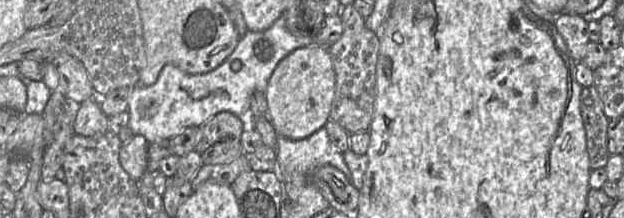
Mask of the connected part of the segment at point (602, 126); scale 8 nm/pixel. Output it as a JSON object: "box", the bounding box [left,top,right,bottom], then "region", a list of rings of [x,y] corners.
{"box":[581,85,608,171],"region":[[[594,85],[581,93],[581,115],[586,131],[586,143],[591,171],[606,166],[608,152],[608,123],[604,106]]]}

